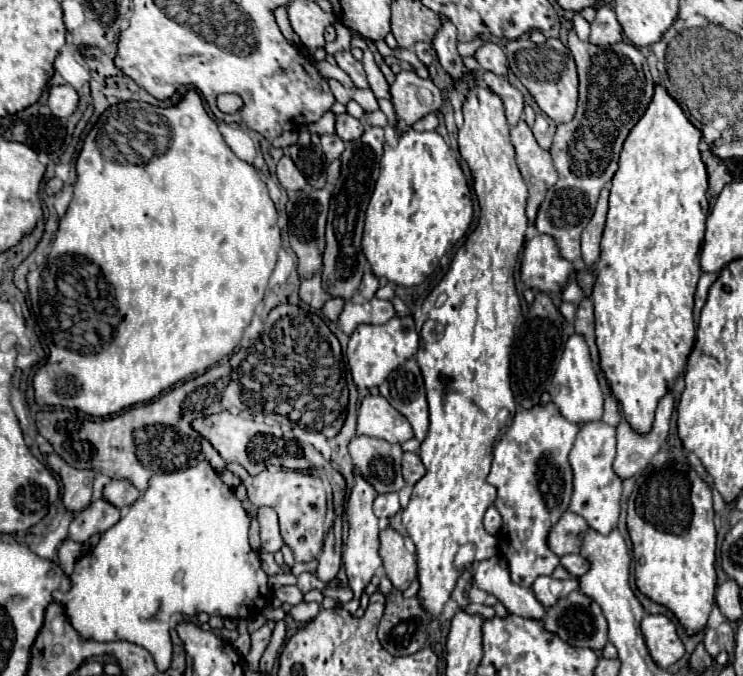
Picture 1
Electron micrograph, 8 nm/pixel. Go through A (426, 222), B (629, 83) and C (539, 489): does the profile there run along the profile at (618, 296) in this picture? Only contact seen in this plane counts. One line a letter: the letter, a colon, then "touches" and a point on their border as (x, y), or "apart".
A: apart
B: touches (630, 130)
C: apart

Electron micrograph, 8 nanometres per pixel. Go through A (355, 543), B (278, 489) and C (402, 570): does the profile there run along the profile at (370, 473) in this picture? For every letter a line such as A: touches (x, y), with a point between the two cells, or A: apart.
A: touches (367, 481)
B: apart
C: apart

